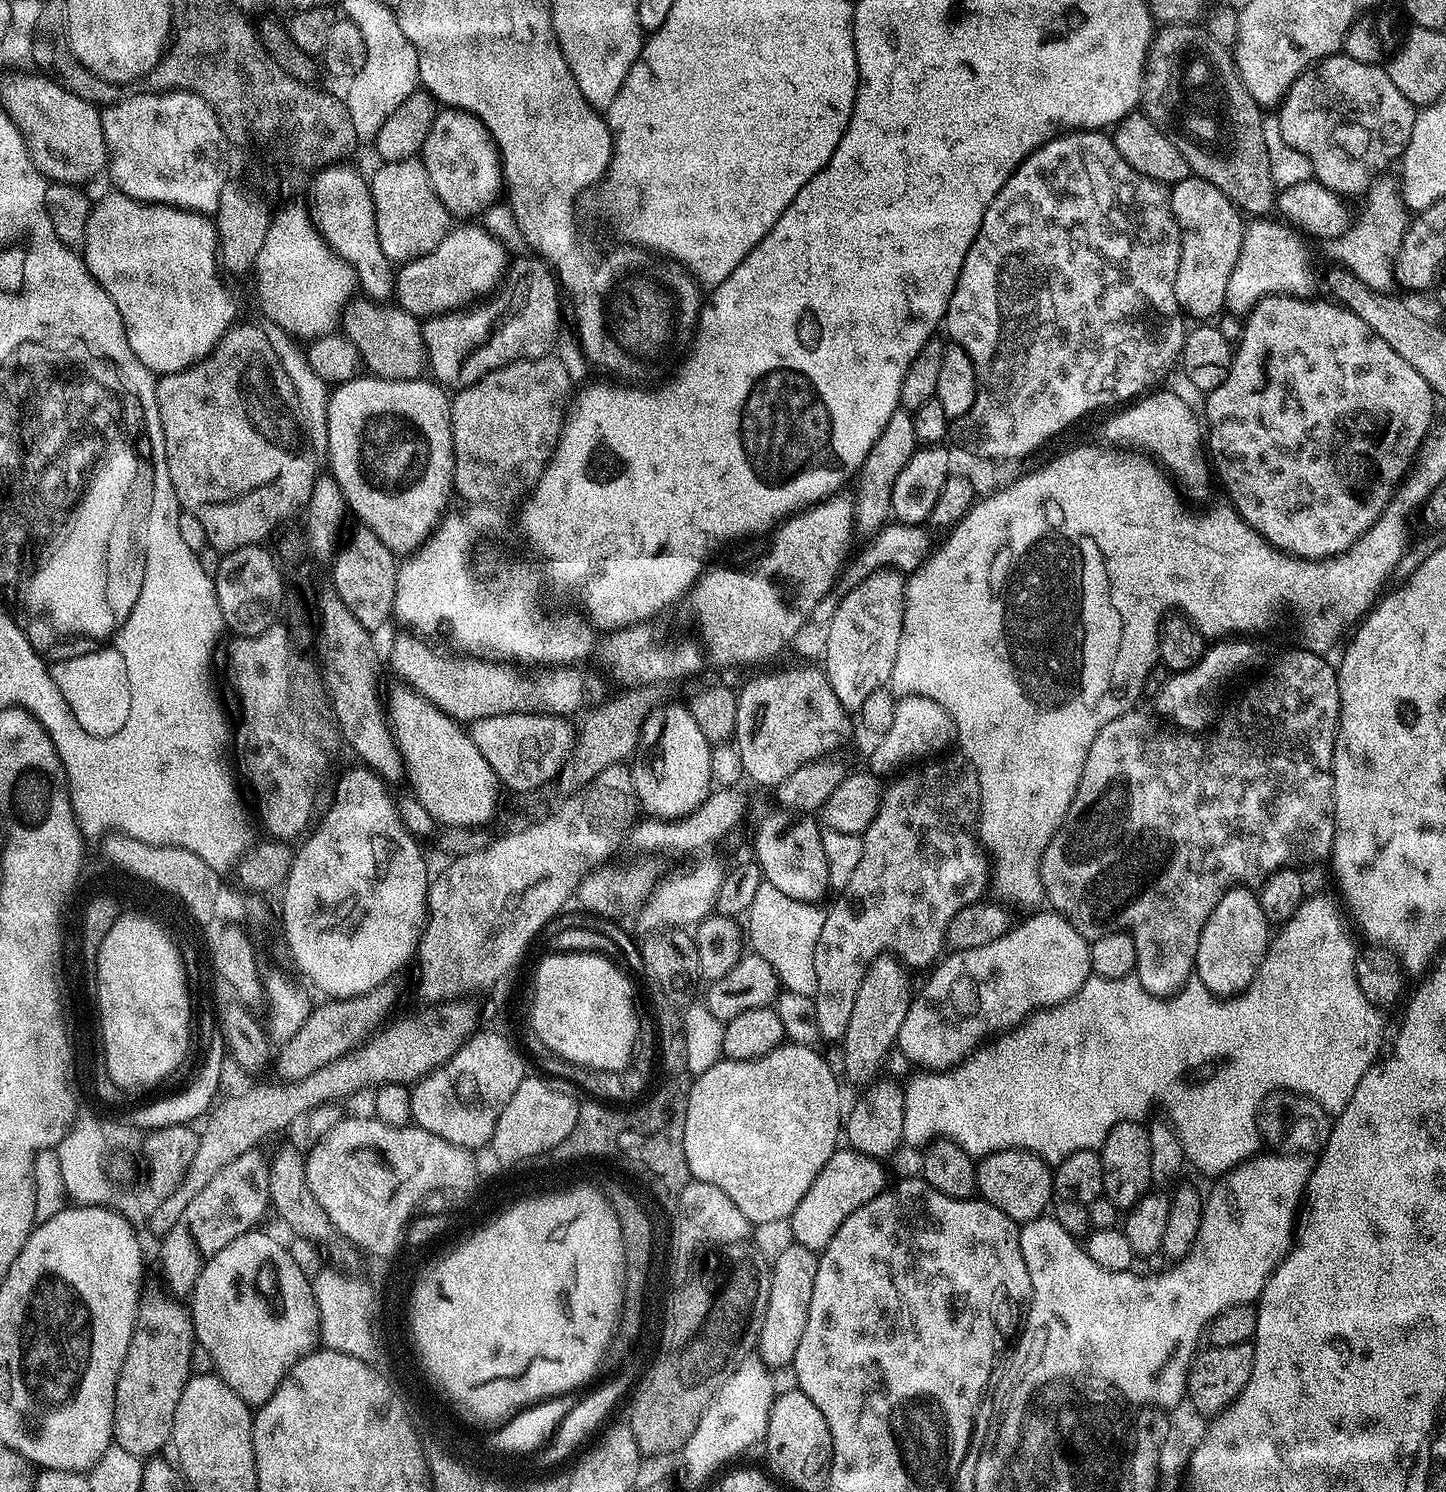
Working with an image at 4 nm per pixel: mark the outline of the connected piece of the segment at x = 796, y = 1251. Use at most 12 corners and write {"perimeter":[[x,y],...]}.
{"perimeter":[[817,1253],[771,1261],[758,1355],[787,1369],[810,1318]]}

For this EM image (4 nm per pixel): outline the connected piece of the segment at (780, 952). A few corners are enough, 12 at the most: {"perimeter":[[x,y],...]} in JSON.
{"perimeter":[[762,882],[747,947],[787,991],[815,997],[826,911]]}

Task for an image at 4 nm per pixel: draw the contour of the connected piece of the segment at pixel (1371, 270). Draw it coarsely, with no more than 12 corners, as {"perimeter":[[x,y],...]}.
{"perimeter":[[1392,174],[1372,181],[1364,213],[1339,237],[1345,269],[1391,293],[1410,223]]}

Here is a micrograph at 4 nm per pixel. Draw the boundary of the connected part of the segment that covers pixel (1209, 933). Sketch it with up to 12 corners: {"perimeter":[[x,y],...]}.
{"perimeter":[[1231,888],[1198,938],[1195,979],[1238,996],[1268,952],[1259,895]]}

